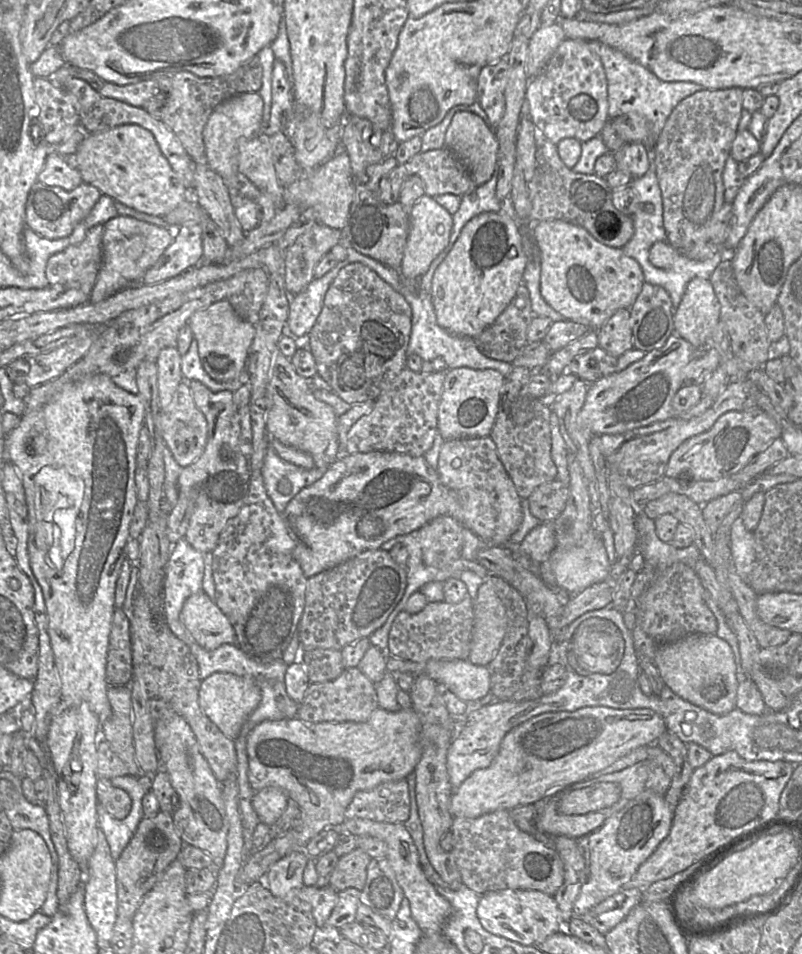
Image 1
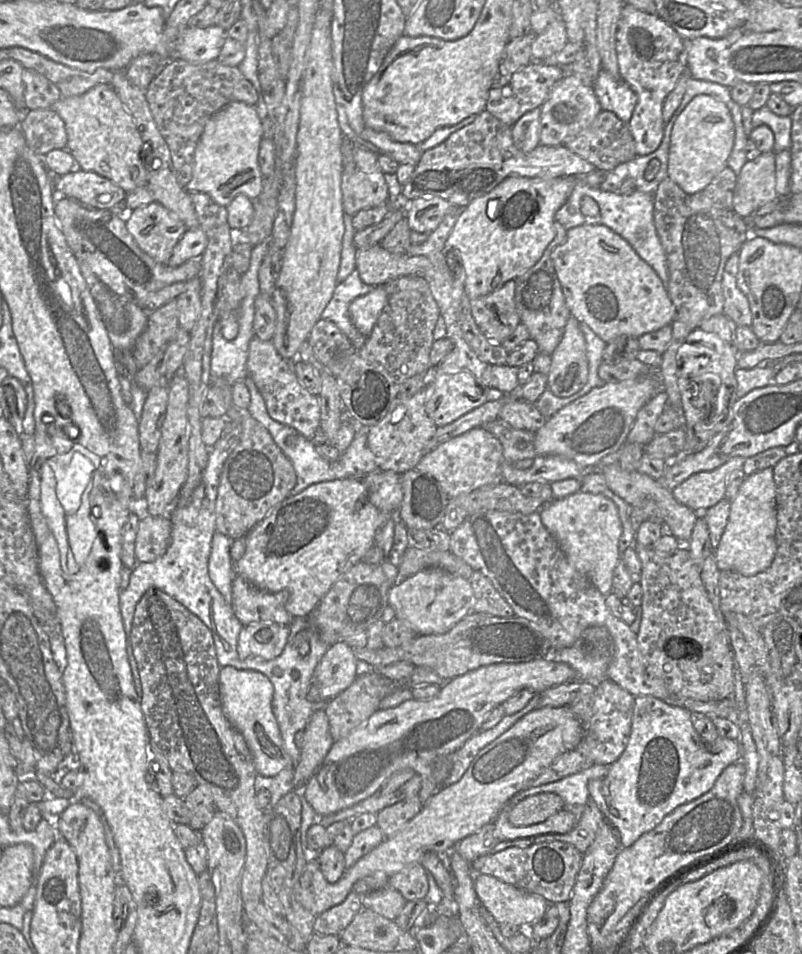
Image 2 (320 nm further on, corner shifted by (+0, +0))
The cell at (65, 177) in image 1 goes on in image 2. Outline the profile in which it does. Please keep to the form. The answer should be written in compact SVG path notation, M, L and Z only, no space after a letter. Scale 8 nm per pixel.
M75 168L53 180L57 196L71 198L96 209L113 209L124 202L126 192L109 179L91 171Z

